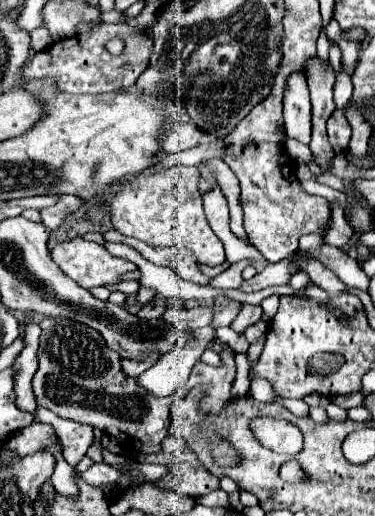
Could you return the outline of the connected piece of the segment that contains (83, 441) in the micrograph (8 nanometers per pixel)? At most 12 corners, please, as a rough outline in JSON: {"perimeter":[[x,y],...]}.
{"perimeter":[[36,407],[36,419],[56,431],[64,459],[76,467],[94,441],[92,427]]}

